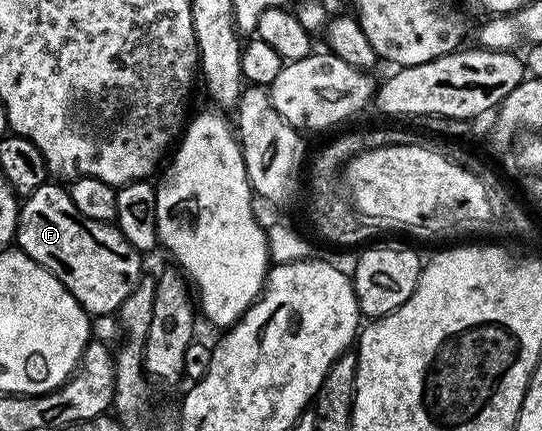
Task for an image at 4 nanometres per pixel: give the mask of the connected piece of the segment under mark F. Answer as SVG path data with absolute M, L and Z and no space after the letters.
M47 181L41 183L31 195L21 200L18 213L17 246L28 257L32 257L44 269L54 274L63 285L80 301L80 305L91 316L110 315L121 308L122 303L131 298L142 279L143 256L124 237L114 223L92 221L92 217L84 217L80 209L72 201L69 190L57 182Z

